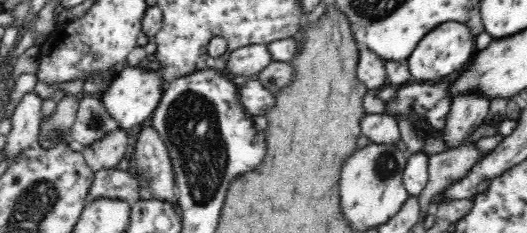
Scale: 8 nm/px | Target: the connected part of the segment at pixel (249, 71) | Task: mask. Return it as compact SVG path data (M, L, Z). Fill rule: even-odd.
M258 44L235 49L229 56L224 73L230 78L256 77L271 63L270 52L266 47L266 44Z

